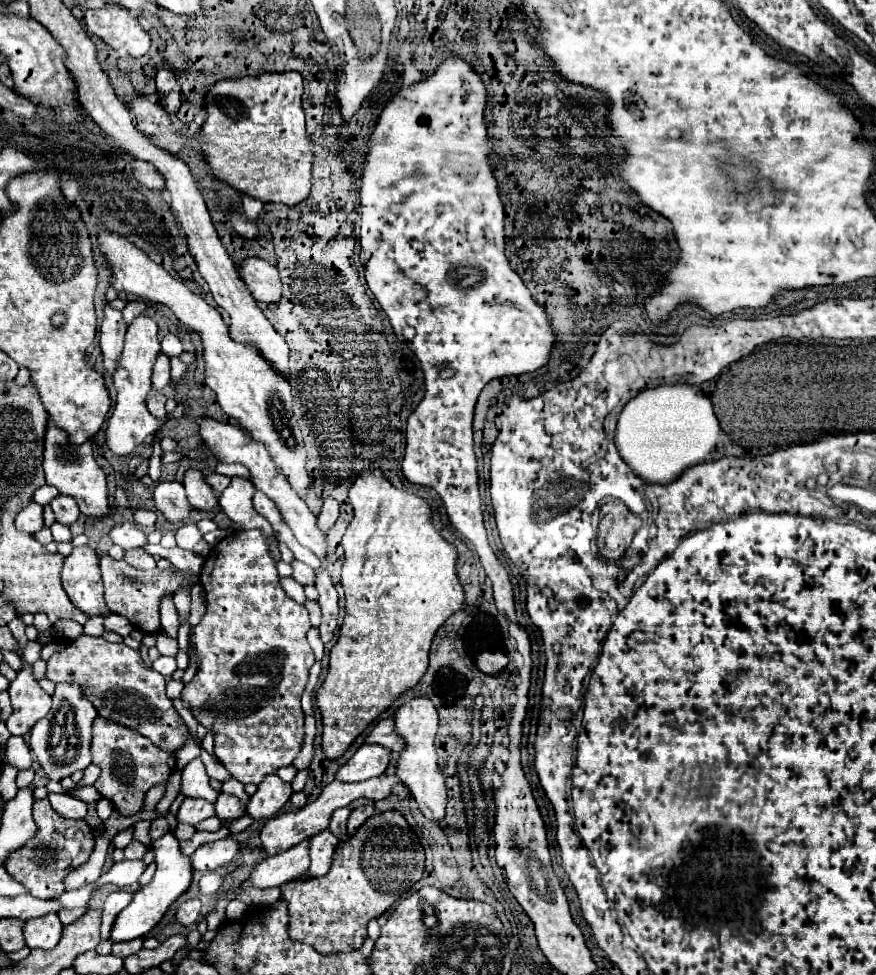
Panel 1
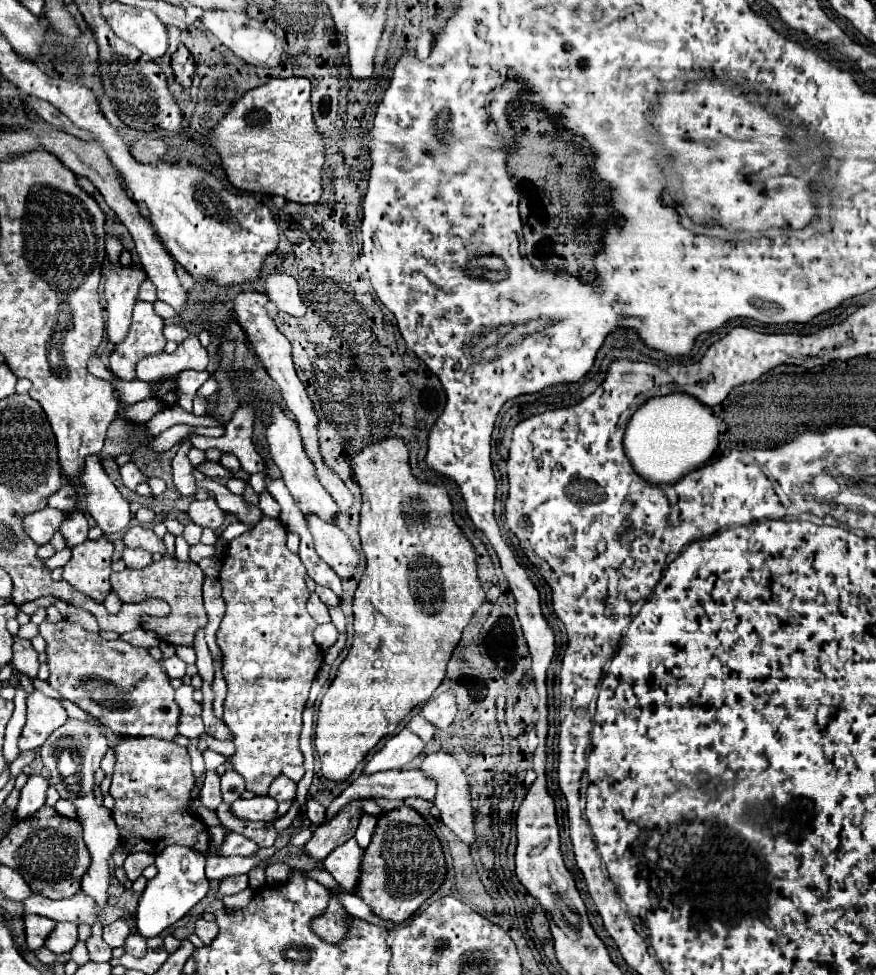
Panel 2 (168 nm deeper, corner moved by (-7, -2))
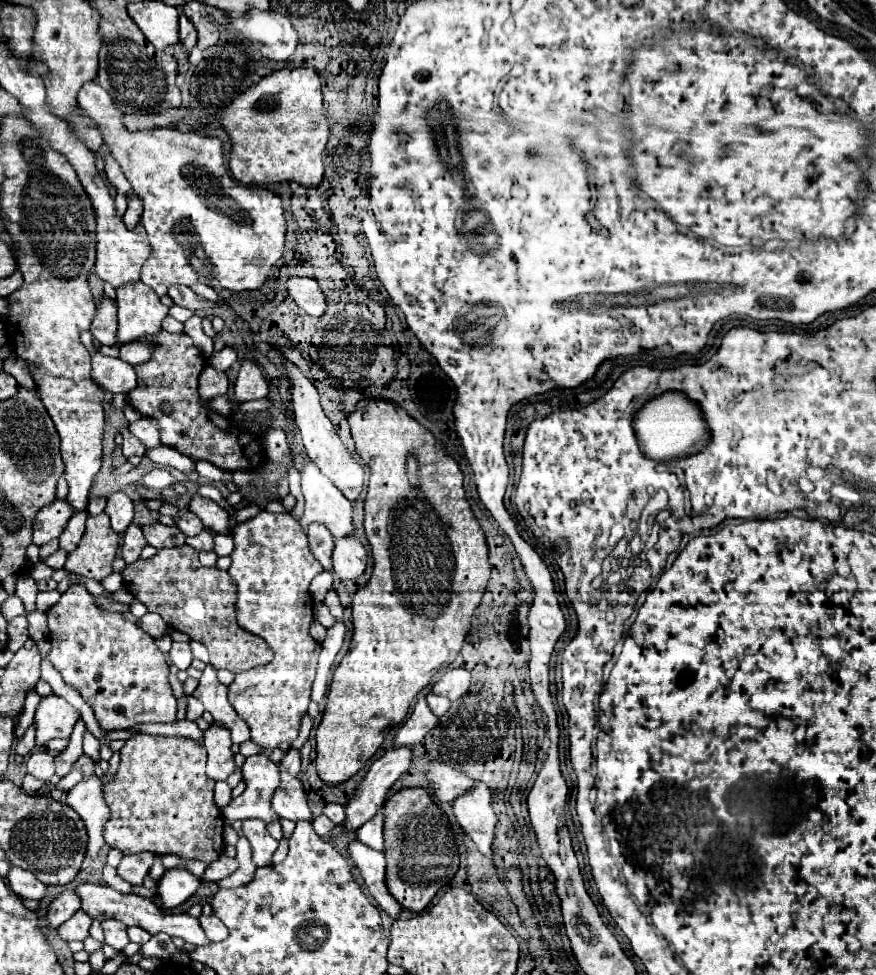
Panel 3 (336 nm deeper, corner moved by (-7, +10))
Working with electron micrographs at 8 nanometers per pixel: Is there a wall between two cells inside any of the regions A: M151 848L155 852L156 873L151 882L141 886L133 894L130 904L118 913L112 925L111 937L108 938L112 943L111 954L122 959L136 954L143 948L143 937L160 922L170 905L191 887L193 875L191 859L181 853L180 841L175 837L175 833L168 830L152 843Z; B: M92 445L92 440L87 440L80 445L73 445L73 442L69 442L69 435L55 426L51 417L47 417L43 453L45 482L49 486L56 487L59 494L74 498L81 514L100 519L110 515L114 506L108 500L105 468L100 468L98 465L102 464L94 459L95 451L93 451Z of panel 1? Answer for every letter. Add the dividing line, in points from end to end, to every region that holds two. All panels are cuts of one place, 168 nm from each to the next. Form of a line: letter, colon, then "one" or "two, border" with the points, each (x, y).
A: two, border (142, 938), (137, 937), (112, 945)
B: one

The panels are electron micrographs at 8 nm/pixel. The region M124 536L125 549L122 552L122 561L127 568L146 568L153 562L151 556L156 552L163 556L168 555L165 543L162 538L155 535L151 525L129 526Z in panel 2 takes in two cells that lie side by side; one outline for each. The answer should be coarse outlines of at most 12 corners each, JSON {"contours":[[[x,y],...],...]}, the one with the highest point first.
{"contours":[[[151,525],[128,527],[126,548],[141,548],[151,555],[168,555],[162,538]],[[126,548],[122,561],[130,569],[139,570],[153,560],[147,550]]]}

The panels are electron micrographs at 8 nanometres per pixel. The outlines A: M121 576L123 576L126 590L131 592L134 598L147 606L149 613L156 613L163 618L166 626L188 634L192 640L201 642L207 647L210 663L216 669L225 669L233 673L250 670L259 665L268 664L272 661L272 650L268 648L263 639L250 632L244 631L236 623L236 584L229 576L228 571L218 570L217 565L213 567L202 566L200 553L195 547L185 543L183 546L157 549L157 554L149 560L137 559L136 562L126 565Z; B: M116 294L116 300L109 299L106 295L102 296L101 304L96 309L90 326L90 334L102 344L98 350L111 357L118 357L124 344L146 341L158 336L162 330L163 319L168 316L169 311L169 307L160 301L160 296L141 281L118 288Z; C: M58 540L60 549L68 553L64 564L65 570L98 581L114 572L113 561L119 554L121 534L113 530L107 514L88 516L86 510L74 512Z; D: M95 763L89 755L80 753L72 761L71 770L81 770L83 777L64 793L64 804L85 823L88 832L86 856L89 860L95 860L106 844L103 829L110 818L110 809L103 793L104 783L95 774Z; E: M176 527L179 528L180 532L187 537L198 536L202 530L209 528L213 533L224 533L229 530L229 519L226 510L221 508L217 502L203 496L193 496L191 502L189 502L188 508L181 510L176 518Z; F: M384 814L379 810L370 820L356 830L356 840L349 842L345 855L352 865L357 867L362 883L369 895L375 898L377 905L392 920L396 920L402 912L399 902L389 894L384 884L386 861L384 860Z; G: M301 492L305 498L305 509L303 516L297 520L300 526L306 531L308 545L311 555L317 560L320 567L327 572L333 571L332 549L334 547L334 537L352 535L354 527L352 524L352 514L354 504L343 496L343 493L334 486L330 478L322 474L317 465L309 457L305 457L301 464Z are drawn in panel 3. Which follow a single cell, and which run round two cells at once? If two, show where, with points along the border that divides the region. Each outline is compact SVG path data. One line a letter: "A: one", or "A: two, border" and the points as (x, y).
A: one
B: two, border (115, 300), (115, 342), (102, 345)
C: two, border (88, 516), (85, 520), (85, 529), (80, 540), (68, 553)
D: one
E: two, border (186, 510), (192, 511), (205, 527)
F: two, border (356, 839), (369, 846), (382, 851)
G: two, border (305, 529), (310, 523), (318, 522), (322, 523), (334, 536)

